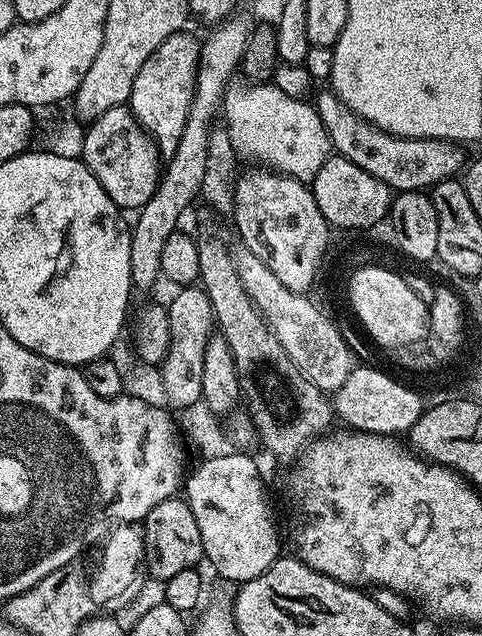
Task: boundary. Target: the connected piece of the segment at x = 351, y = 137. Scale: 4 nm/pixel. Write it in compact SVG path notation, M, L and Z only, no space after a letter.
M325 89L314 99L313 106L328 133L334 152L349 159L363 171L368 171L369 175L390 187L392 192L422 192L438 182L454 178L460 172L458 148L450 142L424 137L393 136L357 115L329 89Z

